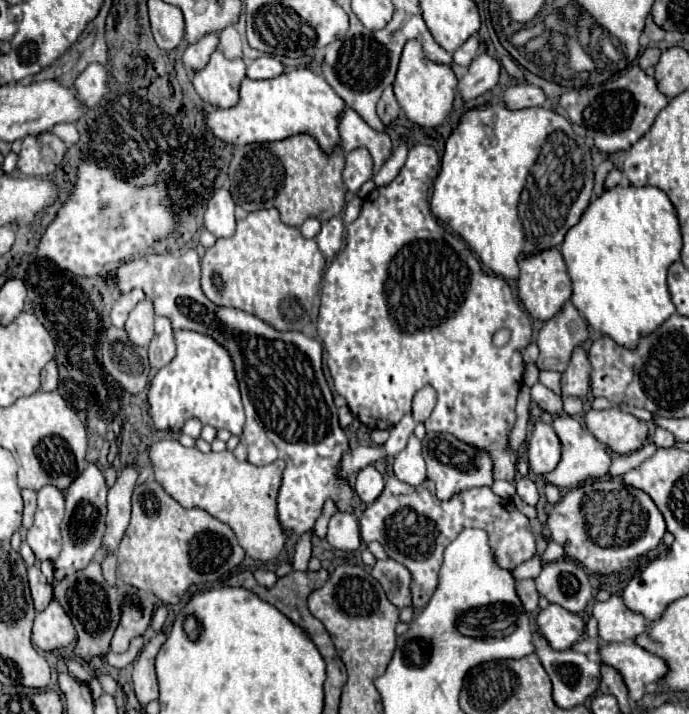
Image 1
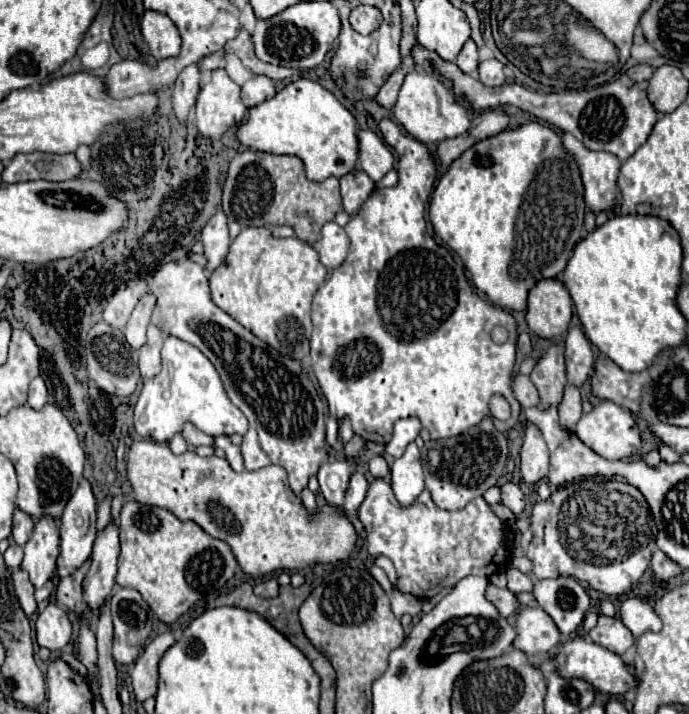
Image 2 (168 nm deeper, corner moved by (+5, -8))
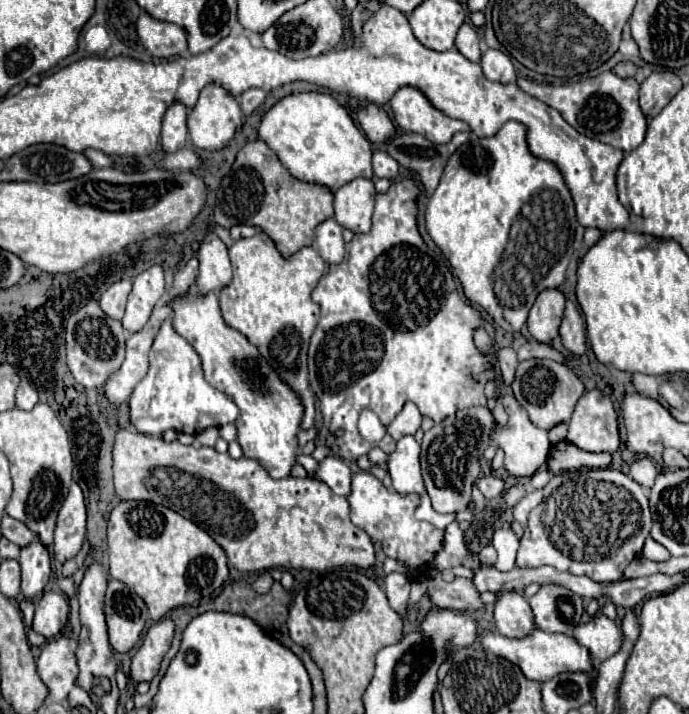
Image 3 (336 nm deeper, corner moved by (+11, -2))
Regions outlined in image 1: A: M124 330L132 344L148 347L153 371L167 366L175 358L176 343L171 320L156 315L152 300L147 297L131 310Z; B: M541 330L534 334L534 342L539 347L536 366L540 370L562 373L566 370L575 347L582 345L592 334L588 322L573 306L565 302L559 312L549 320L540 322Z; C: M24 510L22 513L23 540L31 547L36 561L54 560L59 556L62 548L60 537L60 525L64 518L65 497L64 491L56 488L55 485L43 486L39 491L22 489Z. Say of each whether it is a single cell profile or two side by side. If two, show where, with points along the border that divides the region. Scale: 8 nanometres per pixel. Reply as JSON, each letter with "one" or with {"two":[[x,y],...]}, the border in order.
{"A":{"two":[[156,315],[153,320],[153,334],[148,347]]},"B":"one","C":{"two":[[36,492],[36,507],[32,524],[23,530]]}}

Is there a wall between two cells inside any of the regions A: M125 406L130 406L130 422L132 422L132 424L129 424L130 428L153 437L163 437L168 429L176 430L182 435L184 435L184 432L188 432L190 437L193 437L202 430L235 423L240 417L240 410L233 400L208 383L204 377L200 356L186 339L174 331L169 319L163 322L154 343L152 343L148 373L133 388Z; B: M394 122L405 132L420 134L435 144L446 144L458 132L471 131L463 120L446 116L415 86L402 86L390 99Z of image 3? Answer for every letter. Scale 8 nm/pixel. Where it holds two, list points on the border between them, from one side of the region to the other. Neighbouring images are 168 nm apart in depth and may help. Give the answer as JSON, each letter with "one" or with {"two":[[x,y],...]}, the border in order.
{"A":"one","B":"one"}

